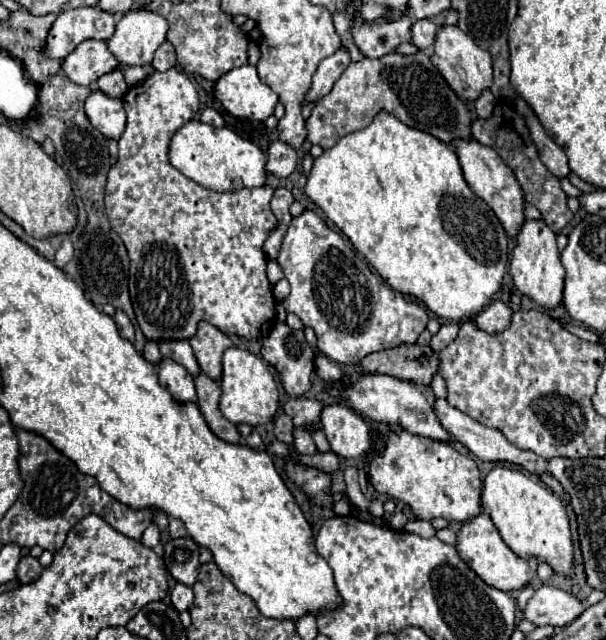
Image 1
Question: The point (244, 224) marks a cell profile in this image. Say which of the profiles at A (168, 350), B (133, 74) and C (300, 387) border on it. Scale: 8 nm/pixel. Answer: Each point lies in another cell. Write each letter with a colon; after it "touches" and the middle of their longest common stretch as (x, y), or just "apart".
A: touches (174, 340)
B: touches (143, 80)
C: touches (269, 330)

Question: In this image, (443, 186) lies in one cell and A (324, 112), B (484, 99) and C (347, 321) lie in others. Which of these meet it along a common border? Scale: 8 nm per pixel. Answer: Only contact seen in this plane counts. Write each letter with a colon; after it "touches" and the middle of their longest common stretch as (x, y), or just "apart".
A: touches (400, 122)
B: apart
C: touches (373, 268)

